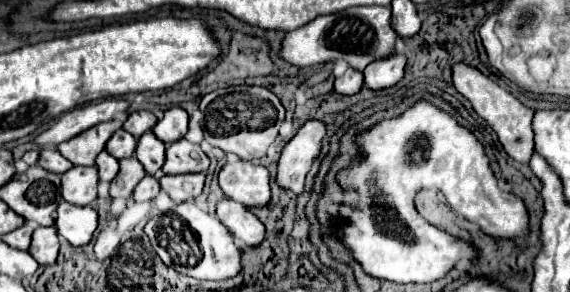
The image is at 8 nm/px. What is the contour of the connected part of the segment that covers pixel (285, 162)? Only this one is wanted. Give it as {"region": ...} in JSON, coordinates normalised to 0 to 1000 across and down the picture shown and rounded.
{"region":[[[558,411],[533,418],[523,452],[502,486],[495,534],[488,548],[488,596],[484,623],[526,664],[533,644],[533,610],[561,521],[561,486],[568,473],[568,425]]]}

